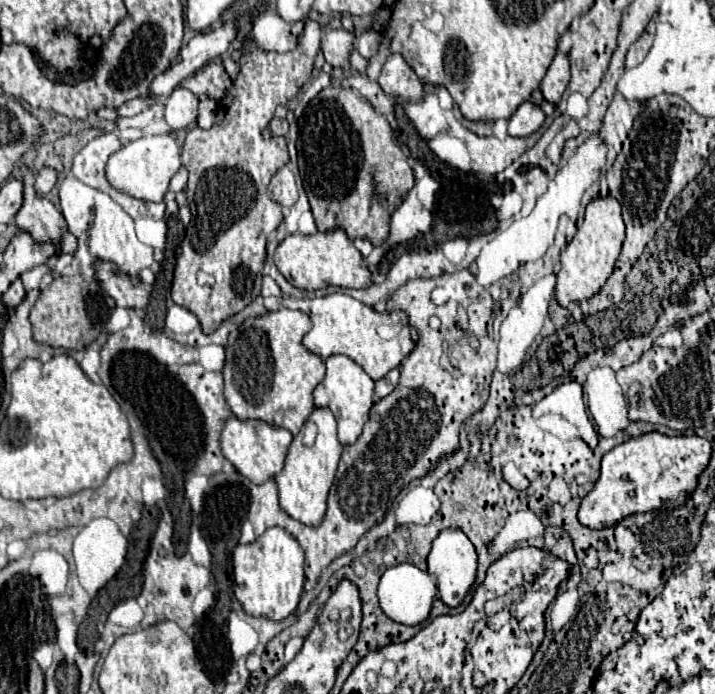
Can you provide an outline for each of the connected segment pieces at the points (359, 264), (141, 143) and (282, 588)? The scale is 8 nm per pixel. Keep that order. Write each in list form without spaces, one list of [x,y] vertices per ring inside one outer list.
[[[316,232],[312,236],[302,236],[302,234],[292,234],[288,236],[274,254],[274,262],[282,276],[296,288],[300,290],[322,290],[328,286],[338,286],[338,288],[368,288],[372,286],[372,274],[362,258],[362,254],[354,248],[352,240],[342,232]]]
[[[146,136],[136,142],[130,142],[122,146],[118,152],[114,152],[106,166],[106,178],[108,182],[118,188],[120,192],[126,192],[134,198],[148,200],[148,202],[162,202],[164,194],[168,192],[168,184],[172,176],[180,170],[180,146],[176,138],[170,136]]]
[[[274,526],[268,528],[252,544],[236,546],[234,556],[234,596],[246,610],[256,618],[268,618],[280,622],[296,612],[300,594],[304,590],[304,552],[294,536]]]

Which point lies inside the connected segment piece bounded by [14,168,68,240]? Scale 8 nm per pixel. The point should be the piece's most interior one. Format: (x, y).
(40, 217)

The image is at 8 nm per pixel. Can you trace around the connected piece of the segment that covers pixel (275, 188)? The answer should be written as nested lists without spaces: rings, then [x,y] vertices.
[[[284,166],[280,168],[272,180],[270,180],[270,196],[274,202],[282,204],[284,208],[292,208],[298,200],[298,190],[296,190],[296,182],[294,182],[294,174]]]

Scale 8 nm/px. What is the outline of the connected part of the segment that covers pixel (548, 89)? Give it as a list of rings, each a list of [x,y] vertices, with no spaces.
[[[556,54],[542,84],[540,84],[540,90],[544,94],[544,98],[550,102],[550,104],[558,104],[564,90],[568,88],[568,82],[570,82],[570,66],[568,66],[568,58],[564,54]]]

